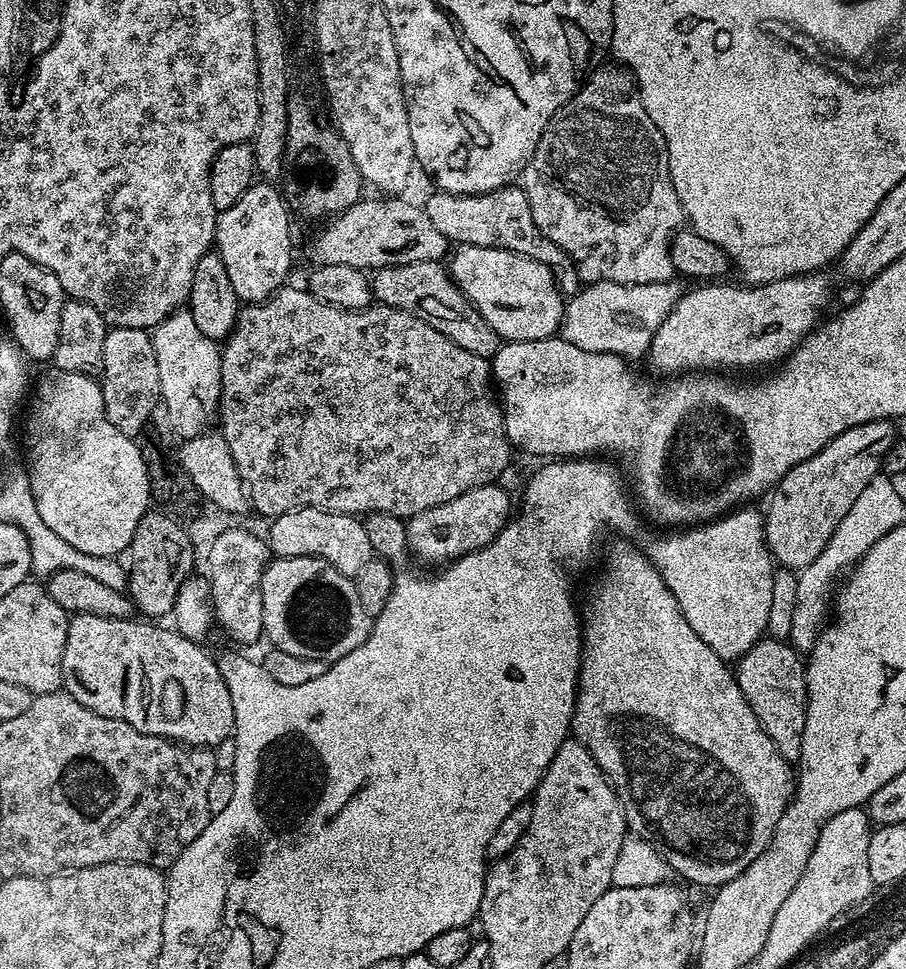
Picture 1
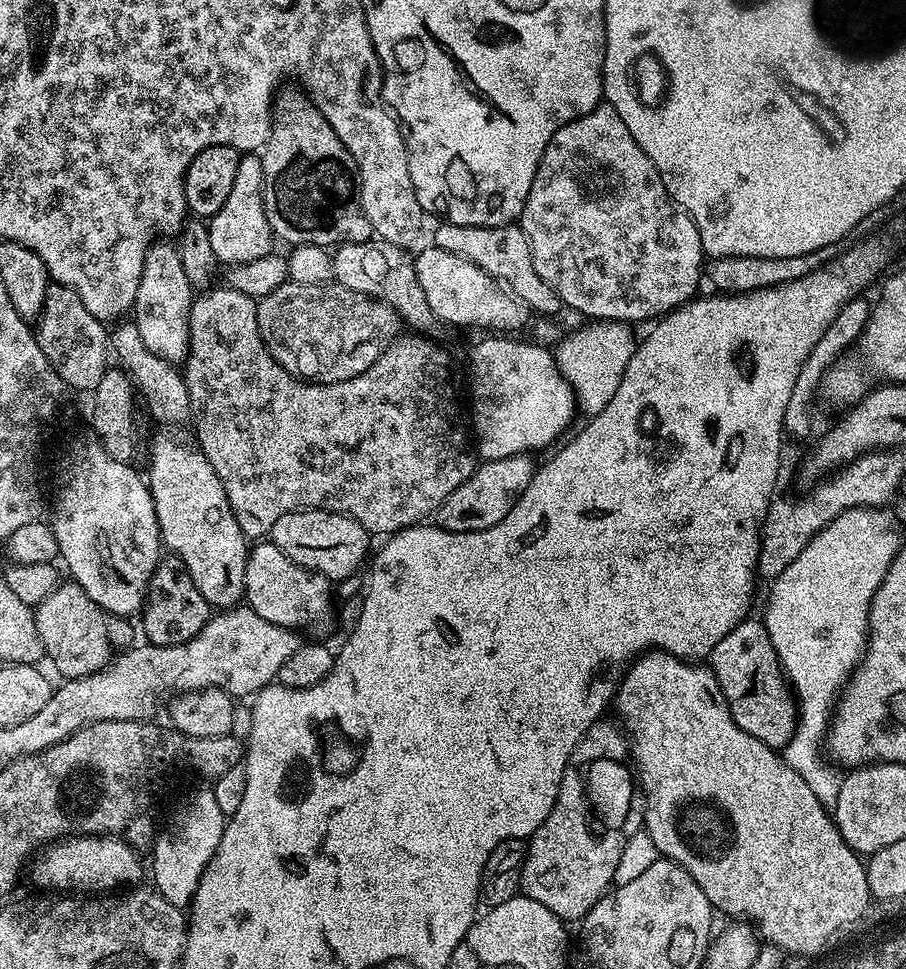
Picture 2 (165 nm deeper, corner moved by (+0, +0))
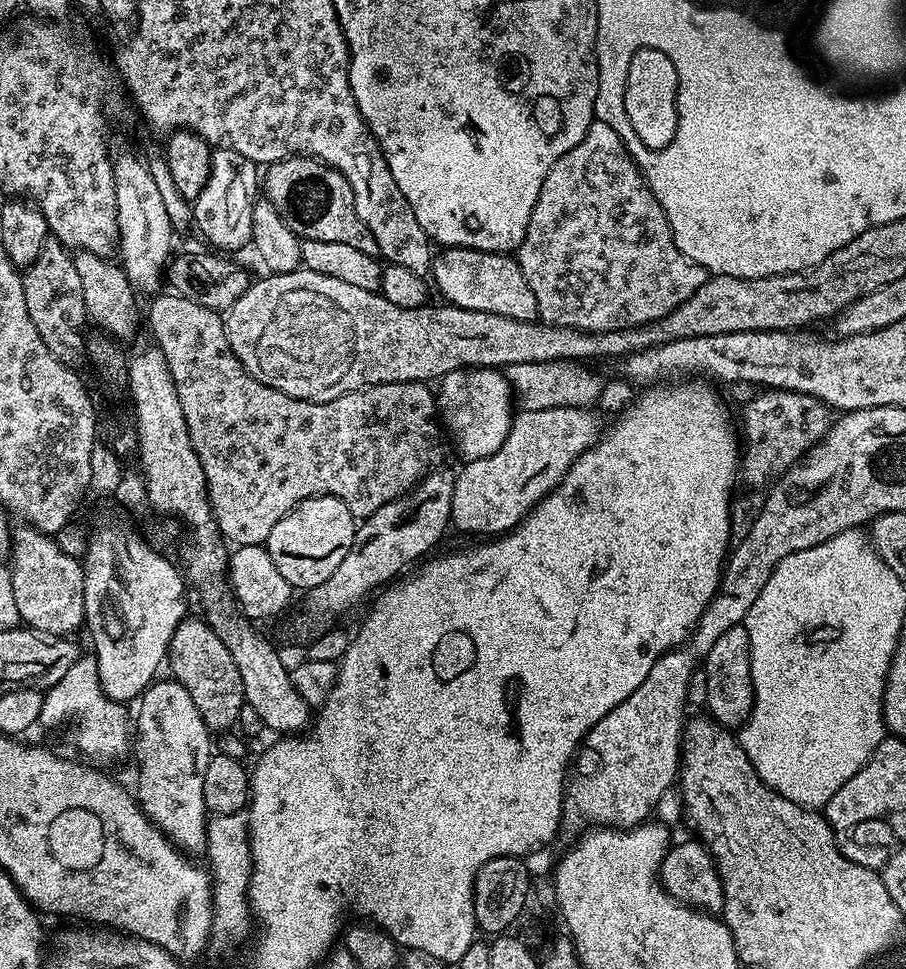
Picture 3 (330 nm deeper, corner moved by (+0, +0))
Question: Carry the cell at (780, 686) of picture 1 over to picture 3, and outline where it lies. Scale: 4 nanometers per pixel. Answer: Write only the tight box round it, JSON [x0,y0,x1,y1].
[702,624,752,729]

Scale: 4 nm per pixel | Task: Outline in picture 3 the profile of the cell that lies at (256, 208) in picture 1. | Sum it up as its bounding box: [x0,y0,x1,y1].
[192,147,258,254]

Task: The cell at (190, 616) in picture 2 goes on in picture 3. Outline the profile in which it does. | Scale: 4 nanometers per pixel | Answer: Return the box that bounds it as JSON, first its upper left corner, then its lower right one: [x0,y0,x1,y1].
[166,616,246,734]

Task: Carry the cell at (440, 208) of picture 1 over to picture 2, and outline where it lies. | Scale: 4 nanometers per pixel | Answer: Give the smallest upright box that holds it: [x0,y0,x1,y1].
[430,222,561,318]

